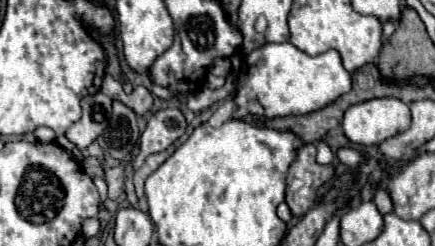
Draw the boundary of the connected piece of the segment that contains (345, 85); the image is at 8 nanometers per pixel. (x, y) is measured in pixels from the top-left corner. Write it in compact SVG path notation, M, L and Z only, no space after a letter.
M291 42L263 44L263 48L257 48L245 56L241 72L237 76L237 92L233 96L233 102L239 108L245 106L249 114L259 116L263 106L263 114L267 118L299 116L325 108L349 90L351 74L343 68L339 52L327 50L319 56L309 56L295 48Z

